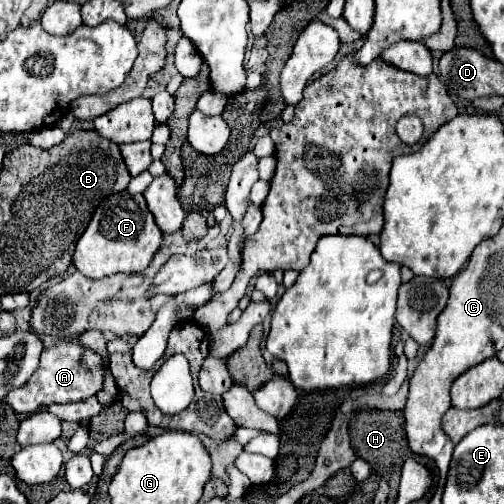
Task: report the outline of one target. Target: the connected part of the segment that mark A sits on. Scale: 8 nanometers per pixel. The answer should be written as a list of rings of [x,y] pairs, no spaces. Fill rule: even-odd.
[[[61,339],[51,347],[43,349],[39,369],[31,375],[31,379],[23,387],[13,389],[7,395],[7,403],[13,407],[15,413],[29,415],[39,409],[47,409],[51,403],[83,401],[87,397],[97,395],[103,389],[103,377],[105,377],[105,361],[99,353],[81,345],[79,341]]]

